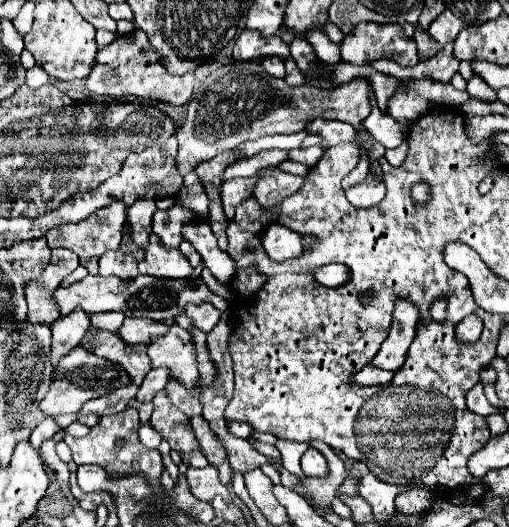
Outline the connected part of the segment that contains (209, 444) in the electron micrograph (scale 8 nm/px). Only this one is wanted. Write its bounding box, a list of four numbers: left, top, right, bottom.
[191,416,233,484]

